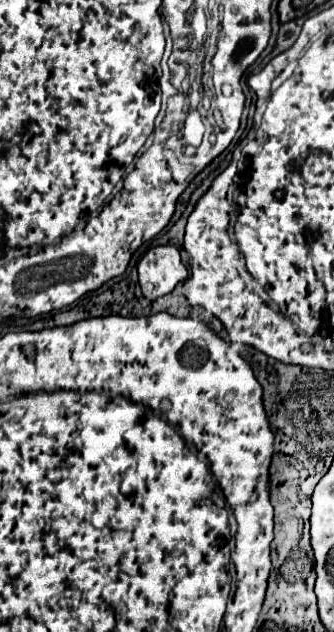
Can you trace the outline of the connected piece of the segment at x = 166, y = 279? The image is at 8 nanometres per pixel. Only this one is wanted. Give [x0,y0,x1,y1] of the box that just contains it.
[137,246,187,298]

